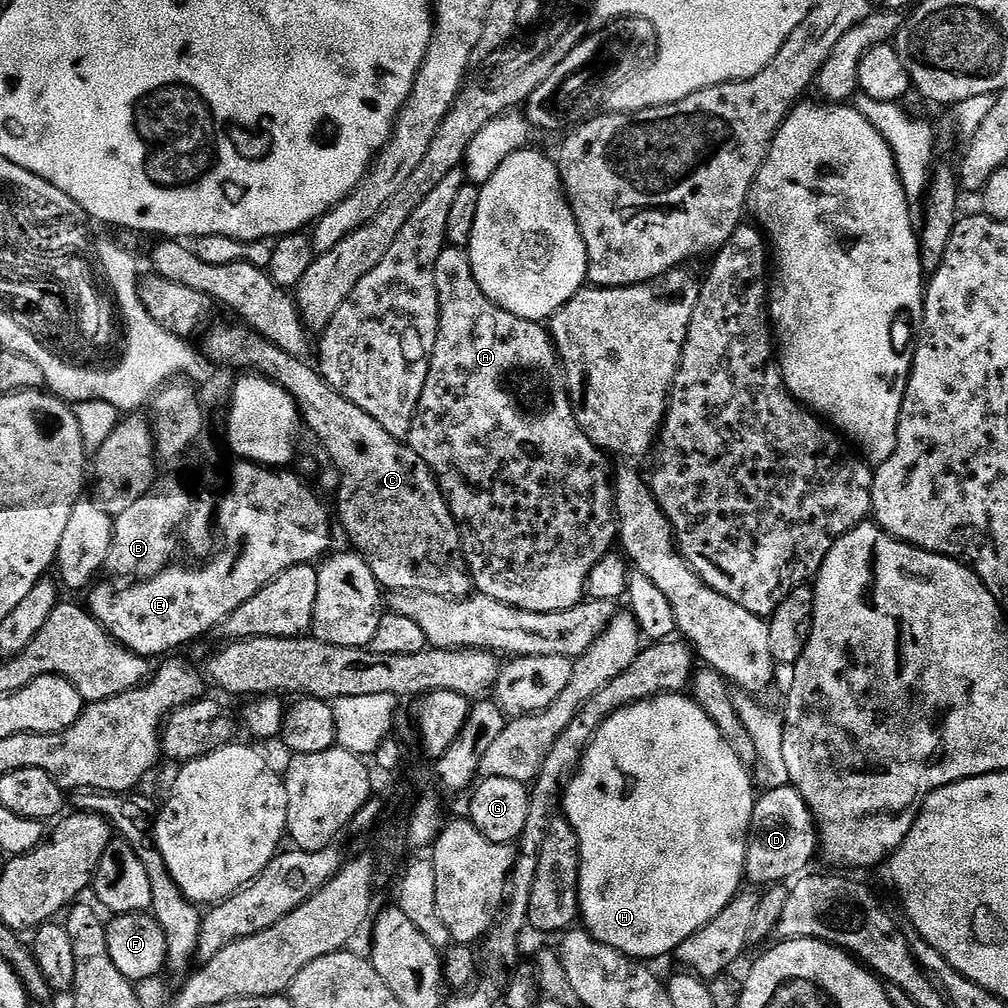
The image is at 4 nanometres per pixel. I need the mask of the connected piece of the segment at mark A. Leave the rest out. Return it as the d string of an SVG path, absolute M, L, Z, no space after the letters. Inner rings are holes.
M446 246L442 254L438 254L438 262L434 266L434 282L438 286L440 299L438 338L434 342L426 386L422 390L422 398L418 402L416 417L406 443L414 450L414 454L418 454L418 458L422 458L422 462L428 464L441 492L444 493L448 508L460 528L460 549L464 551L464 563L468 566L468 574L472 578L475 591L518 610L570 610L585 599L590 570L594 570L594 566L598 566L598 562L602 562L602 558L613 551L618 540L614 480L610 472L608 476L605 453L597 448L594 442L590 442L590 438L586 438L586 434L578 426L562 375L562 365L556 355L556 345L552 343L549 329L537 321L518 318L490 302L490 298L482 294L472 273L468 253L463 248Z

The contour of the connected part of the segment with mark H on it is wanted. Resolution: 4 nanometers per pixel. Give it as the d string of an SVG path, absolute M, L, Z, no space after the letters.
M665 694L652 696L637 704L618 709L600 729L593 734L580 759L580 765L573 771L562 793L562 816L574 826L574 834L578 834L580 843L580 915L583 927L598 942L631 956L633 960L652 962L655 956L675 953L676 947L694 930L706 926L710 918L722 914L728 903L741 891L745 879L744 863L746 862L746 846L748 845L748 827L754 814L754 806L758 792L754 787L754 776L749 765L742 763L738 754L730 750L726 738L710 722L706 710L698 706L688 694Z

